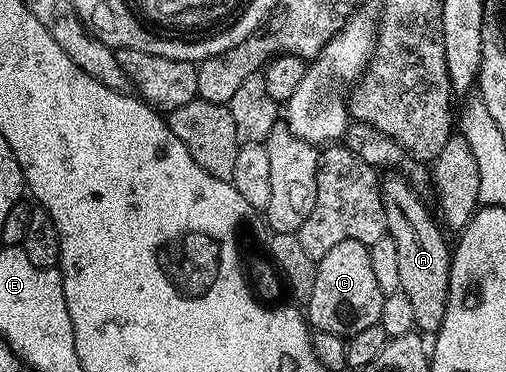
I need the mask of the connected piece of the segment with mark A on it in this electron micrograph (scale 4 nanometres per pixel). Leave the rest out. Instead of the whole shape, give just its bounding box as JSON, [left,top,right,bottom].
[380,176,452,335]

